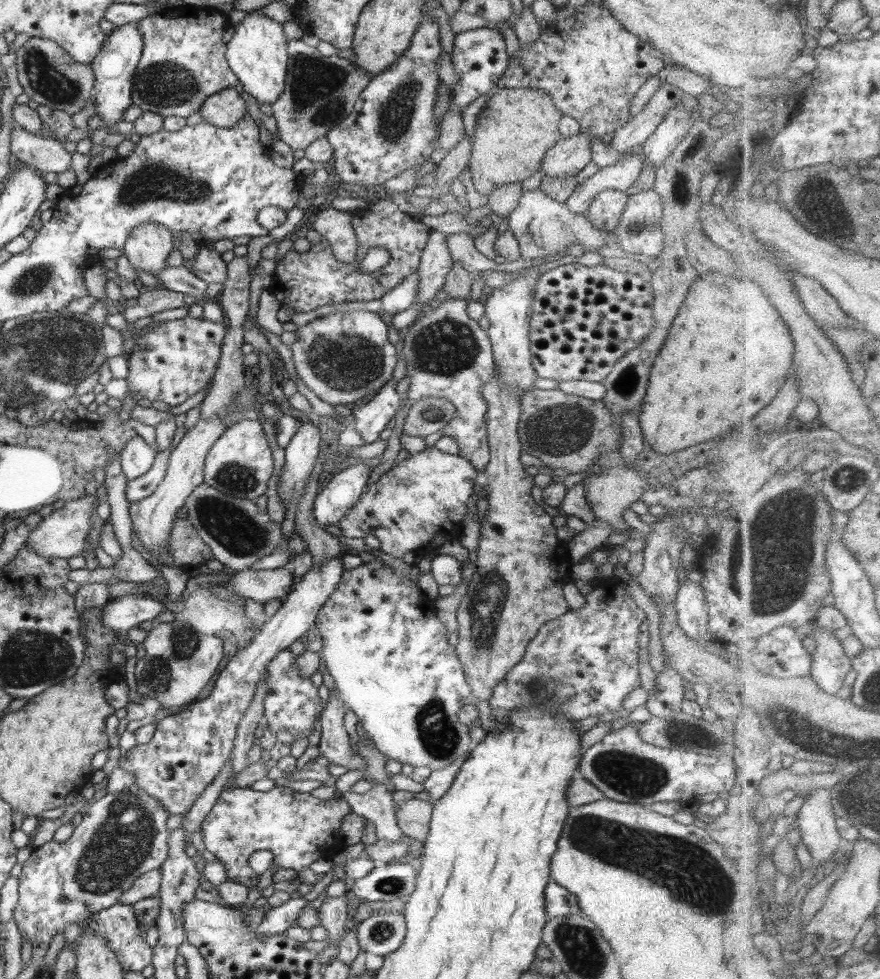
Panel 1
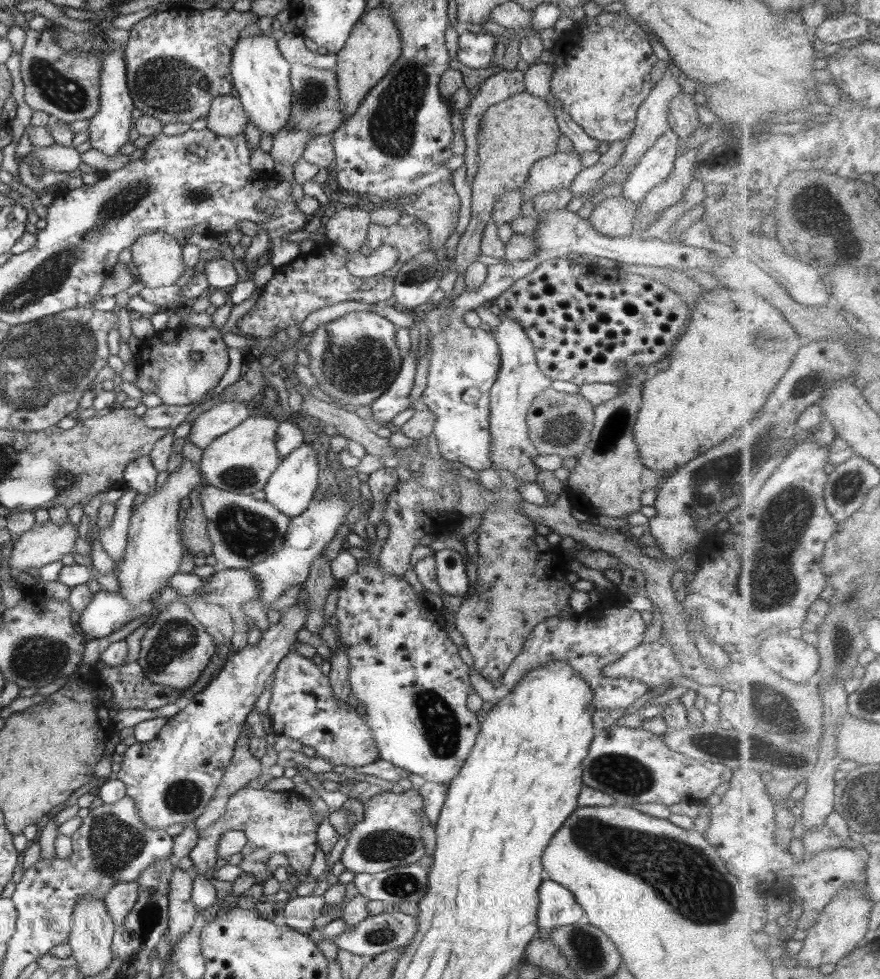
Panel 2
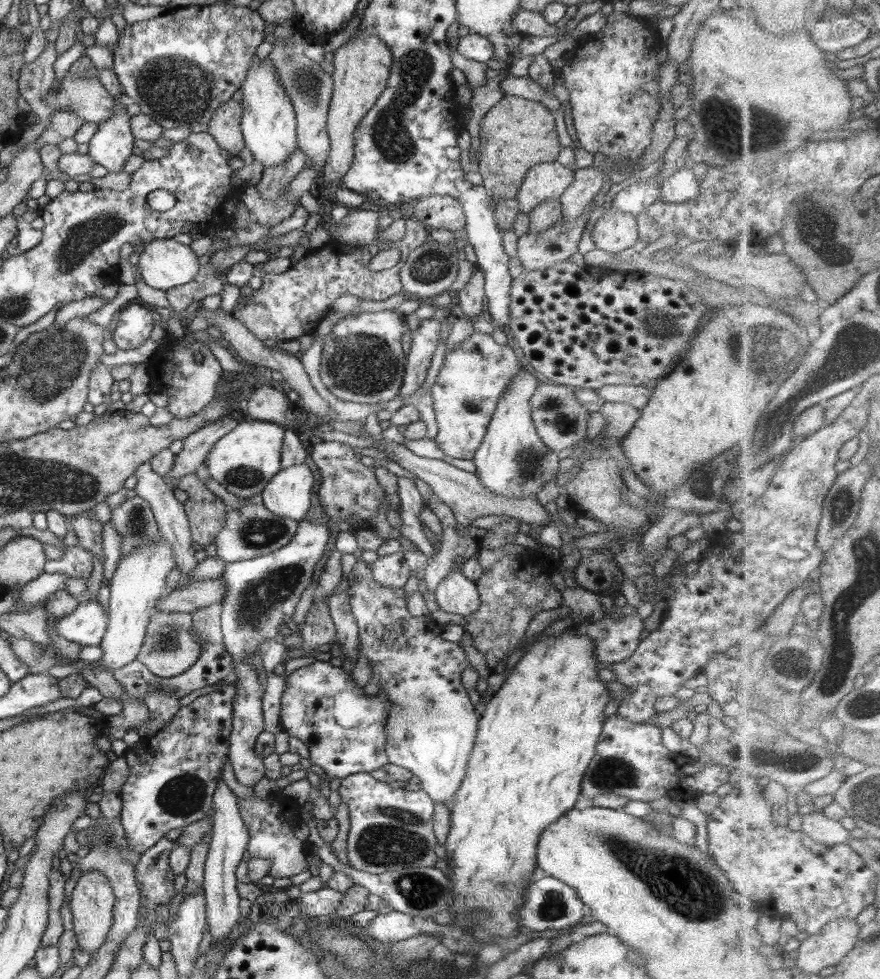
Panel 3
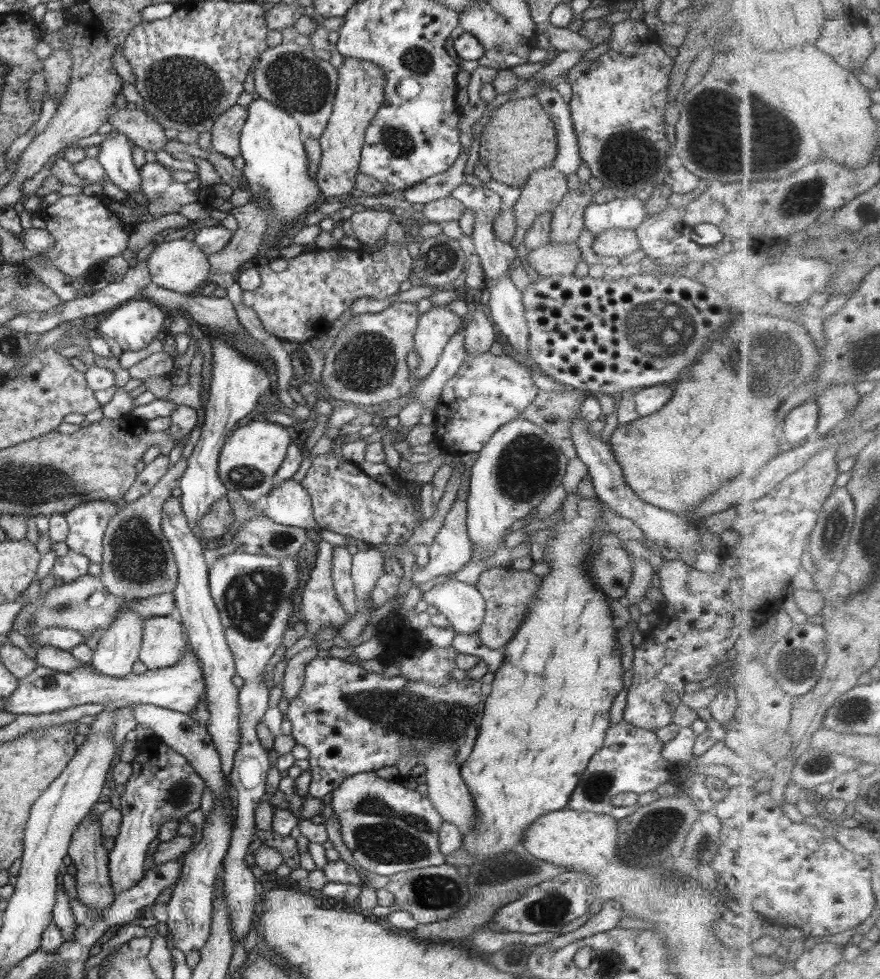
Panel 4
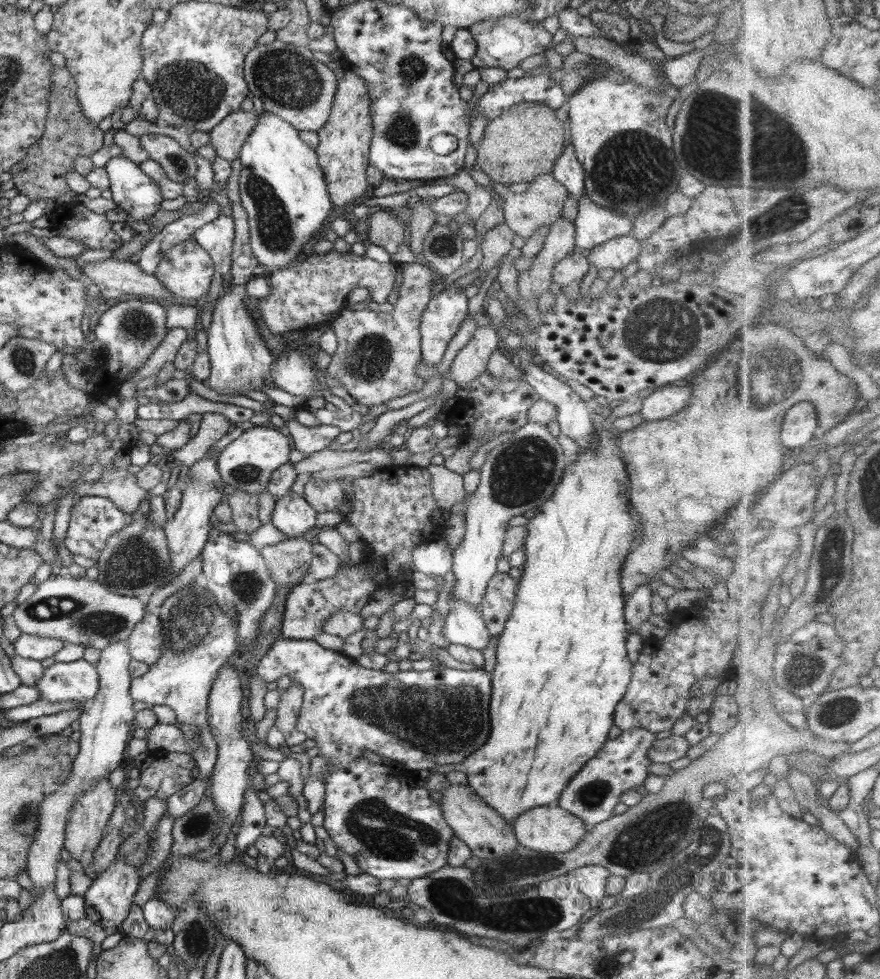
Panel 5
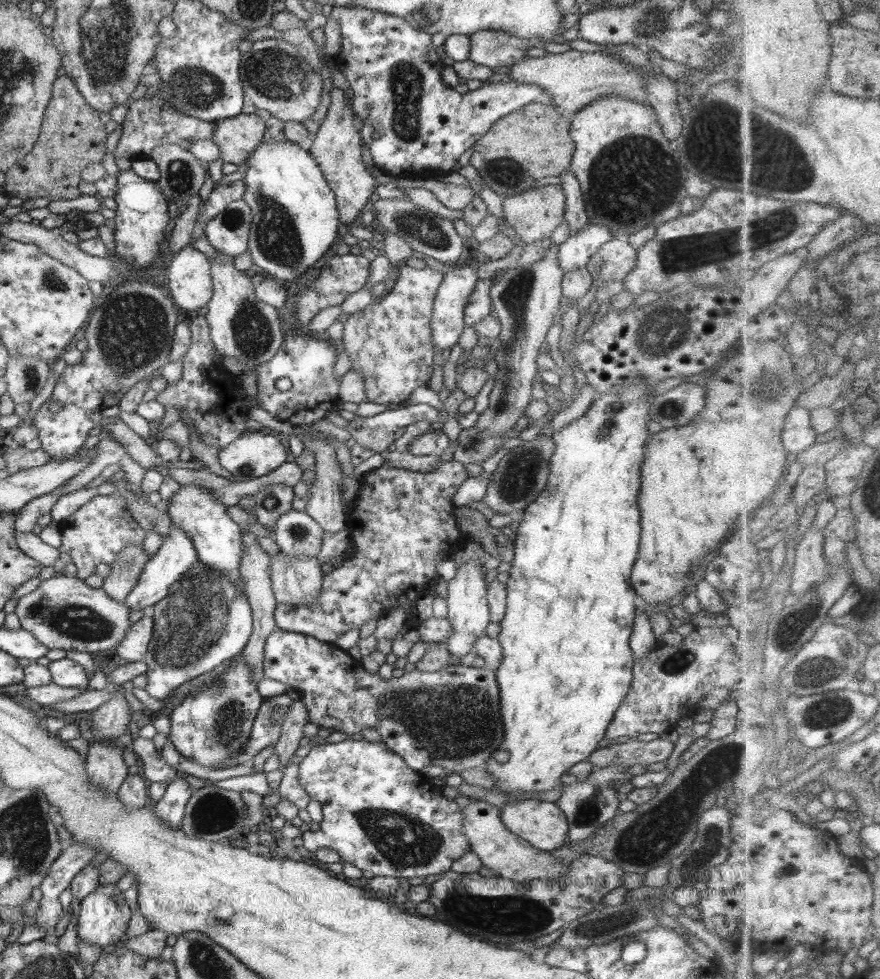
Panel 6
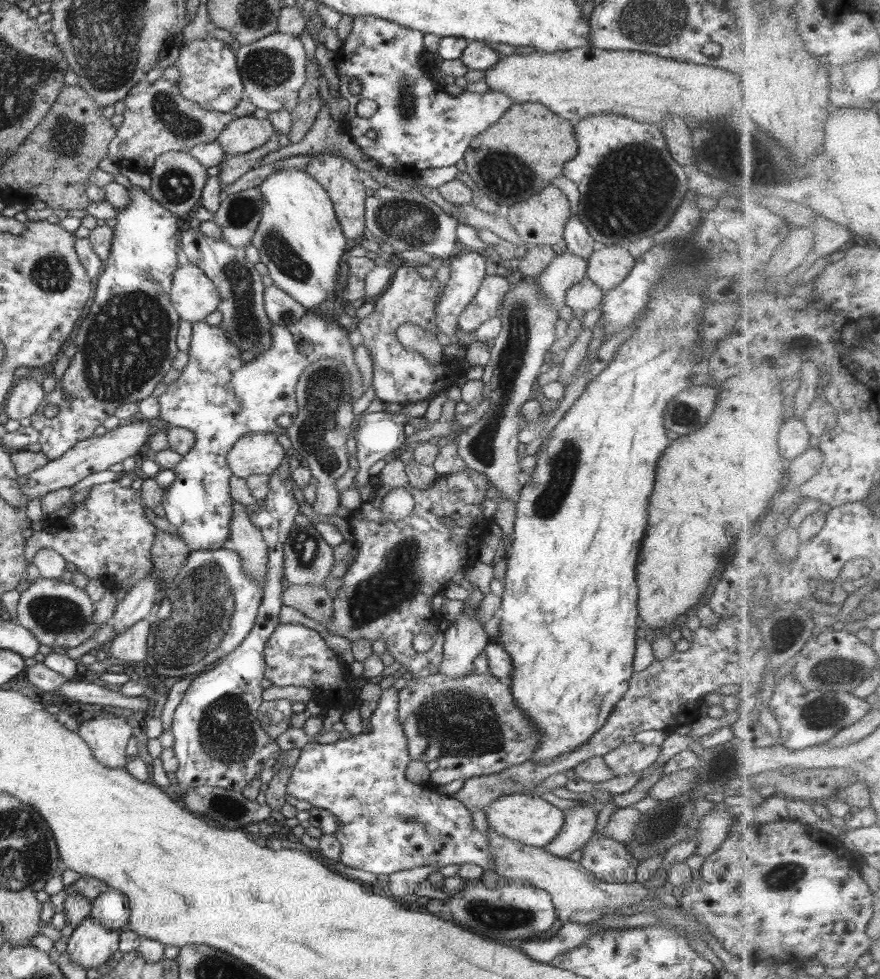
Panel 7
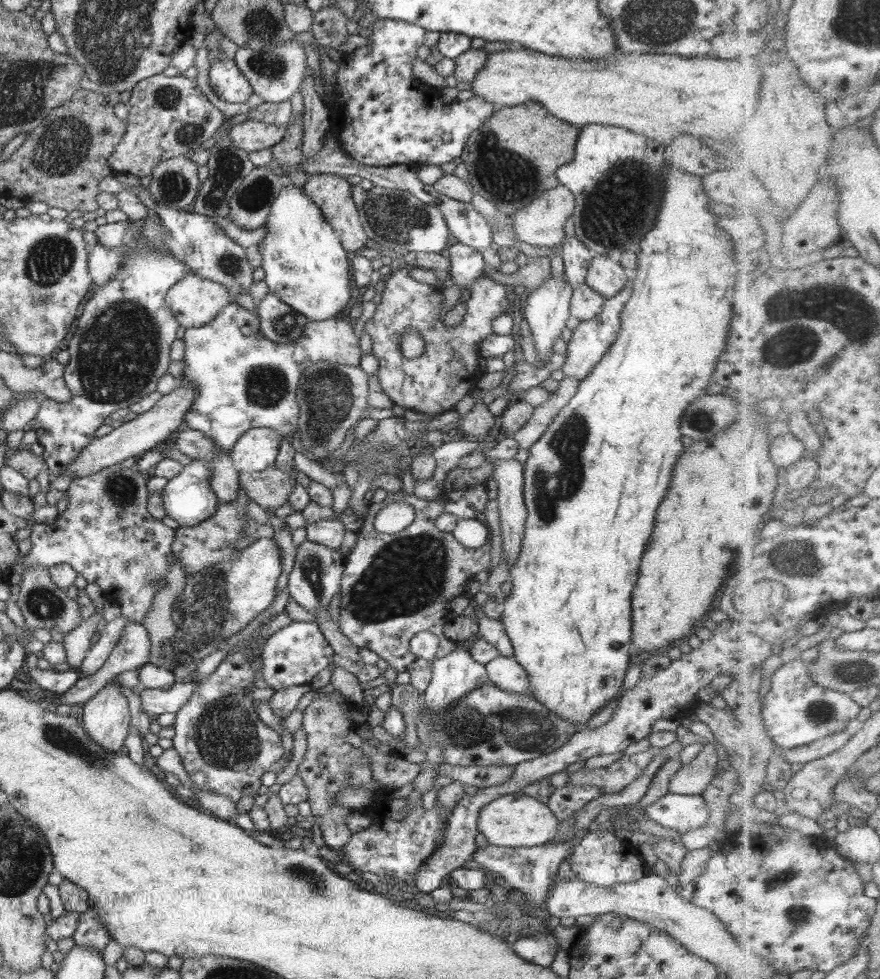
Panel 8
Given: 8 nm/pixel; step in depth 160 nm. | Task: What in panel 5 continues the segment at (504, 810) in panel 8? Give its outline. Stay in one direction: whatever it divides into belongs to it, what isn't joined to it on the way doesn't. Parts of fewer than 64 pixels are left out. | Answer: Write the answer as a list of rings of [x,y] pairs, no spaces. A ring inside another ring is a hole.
[[[556,802],[525,810],[513,820],[511,826],[519,845],[536,852],[552,852],[552,854],[574,850],[586,838],[585,834],[588,832],[581,818],[570,814],[570,811],[564,810]]]

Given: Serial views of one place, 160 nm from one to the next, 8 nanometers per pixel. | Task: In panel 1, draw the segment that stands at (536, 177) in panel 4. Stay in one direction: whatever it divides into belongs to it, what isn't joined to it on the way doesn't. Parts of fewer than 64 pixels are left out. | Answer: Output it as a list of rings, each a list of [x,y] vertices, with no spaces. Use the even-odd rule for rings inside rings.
[[[579,132],[559,140],[545,154],[541,170],[543,176],[557,178],[578,177],[581,170],[591,161],[591,134]]]

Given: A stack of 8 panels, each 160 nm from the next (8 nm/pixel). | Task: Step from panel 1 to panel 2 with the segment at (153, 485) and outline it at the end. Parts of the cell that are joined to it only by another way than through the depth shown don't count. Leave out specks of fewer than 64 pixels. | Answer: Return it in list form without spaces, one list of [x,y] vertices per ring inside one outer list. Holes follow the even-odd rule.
[[[132,489],[126,491],[116,502],[116,513],[109,527],[99,529],[99,538],[102,548],[114,562],[119,562],[124,556],[127,547],[127,536],[131,512],[134,502],[139,495]]]

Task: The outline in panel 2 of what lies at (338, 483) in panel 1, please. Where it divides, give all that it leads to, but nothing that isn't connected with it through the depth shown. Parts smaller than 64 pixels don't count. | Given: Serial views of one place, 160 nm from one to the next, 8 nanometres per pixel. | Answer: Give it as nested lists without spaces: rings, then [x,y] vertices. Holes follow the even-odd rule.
[[[352,488],[348,497],[344,498],[340,493],[324,498],[324,500],[312,502],[302,515],[291,519],[283,545],[274,554],[268,555],[262,563],[250,563],[245,568],[257,580],[259,586],[257,600],[270,605],[272,602],[276,602],[286,590],[290,590],[292,586],[305,582],[312,563],[336,536],[336,530],[345,522],[346,515],[350,510],[356,506],[360,495],[358,489]]]

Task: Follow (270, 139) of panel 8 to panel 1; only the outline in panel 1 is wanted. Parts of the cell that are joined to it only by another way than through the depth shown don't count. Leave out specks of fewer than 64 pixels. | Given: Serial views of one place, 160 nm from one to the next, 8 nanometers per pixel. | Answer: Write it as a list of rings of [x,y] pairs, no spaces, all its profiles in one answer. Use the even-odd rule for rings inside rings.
[[[230,87],[208,96],[199,110],[203,120],[218,128],[236,126],[246,113],[240,91],[239,87]]]

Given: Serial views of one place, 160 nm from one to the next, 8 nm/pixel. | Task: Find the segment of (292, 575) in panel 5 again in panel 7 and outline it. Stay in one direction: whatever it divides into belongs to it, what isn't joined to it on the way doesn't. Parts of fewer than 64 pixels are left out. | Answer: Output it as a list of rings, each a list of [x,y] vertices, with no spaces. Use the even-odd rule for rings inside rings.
[[[290,585],[283,590],[282,598],[284,605],[299,610],[308,618],[323,625],[329,622],[329,618],[333,614],[333,598],[328,595],[324,586]]]

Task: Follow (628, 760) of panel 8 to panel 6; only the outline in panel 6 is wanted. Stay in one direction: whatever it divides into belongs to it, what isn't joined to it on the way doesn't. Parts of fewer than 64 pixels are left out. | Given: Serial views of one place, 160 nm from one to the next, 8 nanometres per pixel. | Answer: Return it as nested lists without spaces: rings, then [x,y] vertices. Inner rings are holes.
[[[656,738],[651,742],[630,739],[622,744],[602,746],[587,759],[596,767],[610,767],[610,765],[636,764],[647,766],[655,762],[665,762],[674,751],[674,744],[670,740]]]

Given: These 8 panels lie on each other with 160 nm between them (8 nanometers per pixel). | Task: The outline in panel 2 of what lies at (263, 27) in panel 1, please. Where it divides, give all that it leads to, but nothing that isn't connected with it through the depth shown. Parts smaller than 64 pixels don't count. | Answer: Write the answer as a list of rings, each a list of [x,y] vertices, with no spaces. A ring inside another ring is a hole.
[[[268,34],[240,39],[231,58],[231,75],[238,100],[261,134],[268,132],[272,137],[288,124],[293,101],[291,64],[281,55],[277,40],[278,37]]]

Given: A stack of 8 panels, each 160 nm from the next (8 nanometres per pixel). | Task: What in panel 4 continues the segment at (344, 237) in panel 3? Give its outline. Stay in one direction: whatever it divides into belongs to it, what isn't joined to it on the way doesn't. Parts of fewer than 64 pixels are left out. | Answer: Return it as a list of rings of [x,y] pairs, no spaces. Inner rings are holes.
[[[367,208],[364,211],[355,212],[350,221],[356,240],[360,241],[363,246],[367,246],[385,239],[390,221],[398,217],[399,215],[391,210],[382,211]]]

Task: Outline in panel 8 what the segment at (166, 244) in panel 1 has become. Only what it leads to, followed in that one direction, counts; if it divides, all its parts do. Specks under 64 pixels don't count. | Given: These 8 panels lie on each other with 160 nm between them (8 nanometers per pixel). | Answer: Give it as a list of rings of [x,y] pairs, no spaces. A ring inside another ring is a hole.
[[[188,272],[170,288],[166,303],[179,325],[187,329],[212,322],[232,302],[225,287]]]

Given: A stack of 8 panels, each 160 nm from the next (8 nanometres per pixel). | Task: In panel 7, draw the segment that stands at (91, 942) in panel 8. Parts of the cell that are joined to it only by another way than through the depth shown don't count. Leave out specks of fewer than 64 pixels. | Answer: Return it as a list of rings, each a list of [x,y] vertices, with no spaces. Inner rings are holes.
[[[113,888],[91,900],[91,918],[108,930],[127,924],[130,911],[126,895]]]

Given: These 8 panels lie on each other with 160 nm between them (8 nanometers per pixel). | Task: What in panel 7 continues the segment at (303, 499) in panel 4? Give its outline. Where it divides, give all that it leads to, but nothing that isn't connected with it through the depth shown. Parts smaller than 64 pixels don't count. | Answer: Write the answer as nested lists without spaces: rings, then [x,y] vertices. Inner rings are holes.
[[[294,523],[284,543],[284,577],[290,585],[324,586],[330,568],[334,564],[334,550],[323,538],[316,523],[308,523],[306,526]]]

